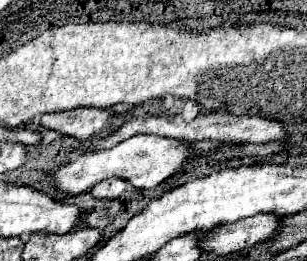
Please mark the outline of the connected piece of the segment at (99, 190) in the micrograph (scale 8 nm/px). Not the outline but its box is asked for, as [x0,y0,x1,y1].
[91,179,127,201]

